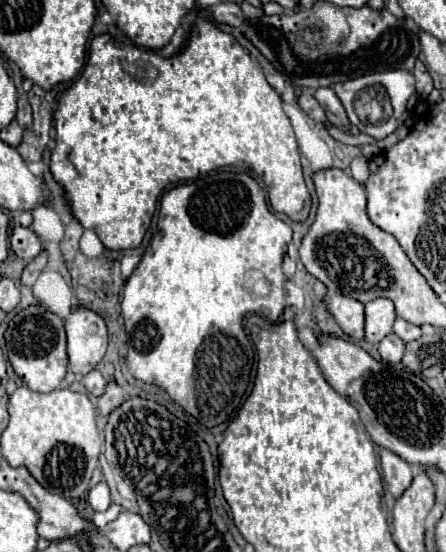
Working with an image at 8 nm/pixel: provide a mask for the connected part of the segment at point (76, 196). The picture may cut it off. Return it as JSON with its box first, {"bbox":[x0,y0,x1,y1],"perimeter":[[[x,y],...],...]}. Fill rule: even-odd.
{"bbox":[52,20,310,250],"perimeter":[[[200,20],[196,24],[196,32],[190,34],[184,52],[174,54],[172,58],[156,56],[154,52],[150,52],[146,48],[136,48],[134,44],[132,46],[116,46],[114,40],[108,34],[102,34],[102,36],[96,36],[92,40],[90,58],[88,58],[88,64],[86,64],[82,74],[84,76],[80,76],[70,86],[70,90],[62,92],[60,102],[58,102],[58,110],[54,112],[54,128],[56,128],[58,138],[56,138],[56,146],[52,150],[52,174],[54,174],[56,182],[60,182],[66,188],[66,196],[72,204],[72,212],[76,212],[76,218],[80,220],[80,224],[88,230],[94,230],[106,248],[110,248],[110,250],[138,248],[142,238],[144,238],[144,232],[150,226],[150,220],[154,216],[156,200],[158,200],[160,192],[164,192],[170,184],[190,182],[190,180],[198,178],[200,174],[212,172],[218,166],[240,166],[240,164],[248,166],[266,184],[270,206],[276,212],[286,214],[294,222],[304,222],[308,218],[308,214],[310,214],[310,194],[306,190],[306,182],[304,176],[302,176],[300,152],[298,152],[298,144],[296,144],[292,124],[290,124],[286,112],[282,110],[280,96],[266,82],[266,76],[264,76],[260,64],[254,62],[248,56],[248,52],[236,42],[236,38],[232,34],[222,34],[212,22]]]}

